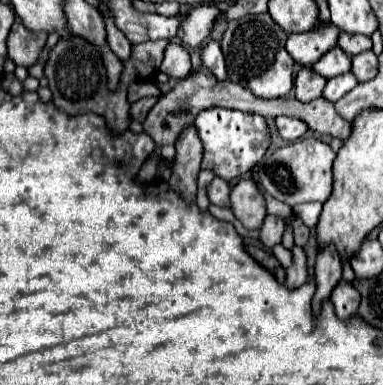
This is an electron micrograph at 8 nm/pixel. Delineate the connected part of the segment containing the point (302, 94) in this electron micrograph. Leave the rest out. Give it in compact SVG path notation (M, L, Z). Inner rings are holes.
M302 68L294 82L294 92L300 102L312 102L322 96L322 90L326 86L326 78L316 74L312 68Z

